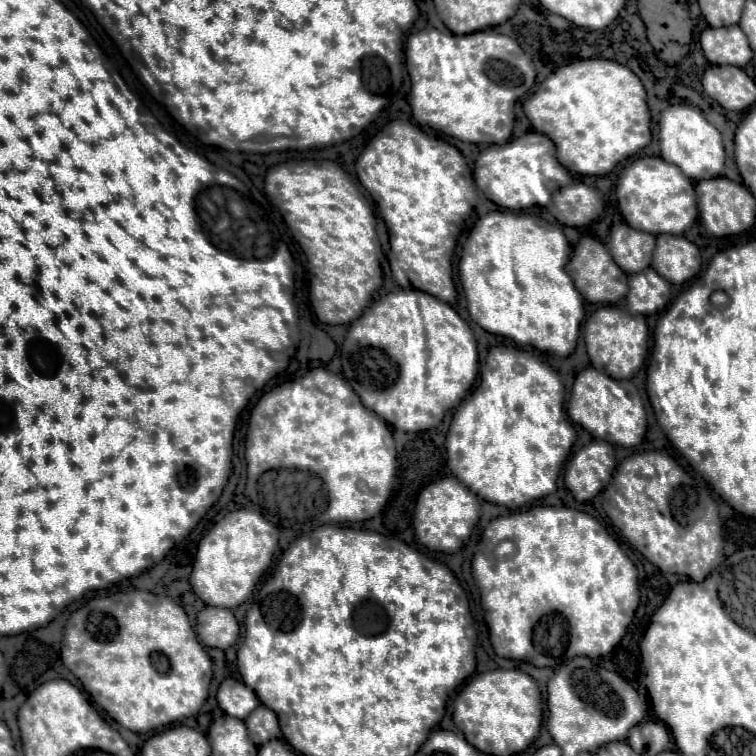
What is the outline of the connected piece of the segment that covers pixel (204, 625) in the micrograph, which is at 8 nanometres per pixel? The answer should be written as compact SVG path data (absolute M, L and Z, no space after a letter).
M205 607L197 615L197 637L203 645L215 649L229 649L239 637L239 625L229 609Z

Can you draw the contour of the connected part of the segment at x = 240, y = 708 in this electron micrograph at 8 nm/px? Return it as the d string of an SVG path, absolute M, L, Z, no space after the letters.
M229 677L219 685L217 703L227 715L237 717L237 719L245 719L259 705L259 699L245 683Z

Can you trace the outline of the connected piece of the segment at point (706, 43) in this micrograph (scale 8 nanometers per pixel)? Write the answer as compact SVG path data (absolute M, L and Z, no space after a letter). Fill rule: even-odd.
M739 25L721 27L721 29L707 27L701 33L701 49L707 61L713 65L745 67L753 57L747 37L739 29Z

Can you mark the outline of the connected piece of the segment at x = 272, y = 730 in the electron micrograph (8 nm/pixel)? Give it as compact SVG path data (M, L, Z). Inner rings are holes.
M259 705L247 719L245 719L245 725L249 729L249 737L255 745L263 745L267 743L269 739L273 737L281 737L281 731L279 731L279 721L277 721L277 715L267 709L265 705Z

